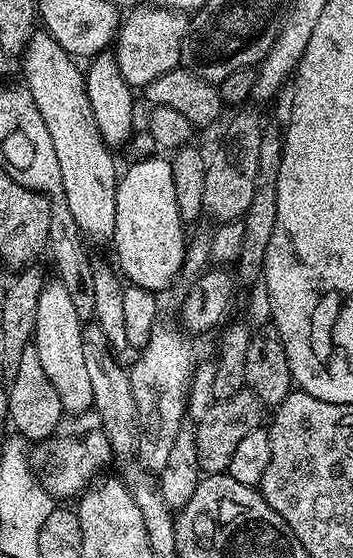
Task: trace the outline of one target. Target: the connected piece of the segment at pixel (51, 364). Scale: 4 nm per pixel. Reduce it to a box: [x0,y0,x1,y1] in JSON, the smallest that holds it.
[33,280,95,414]

